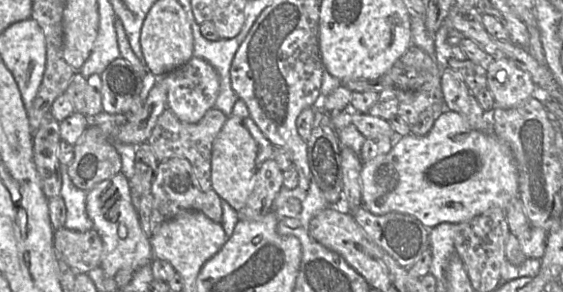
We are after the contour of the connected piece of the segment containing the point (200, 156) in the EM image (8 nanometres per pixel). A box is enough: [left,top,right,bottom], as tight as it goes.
[148,107,227,191]

